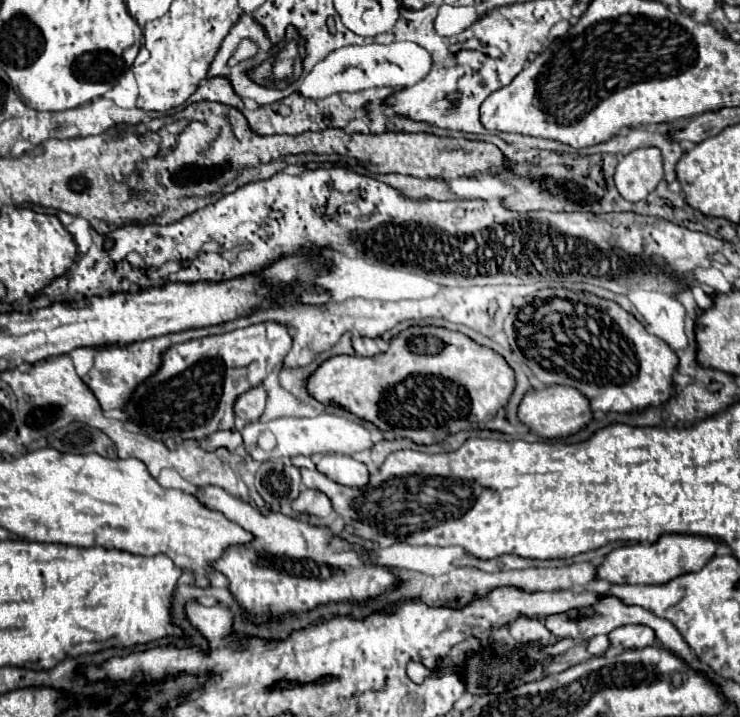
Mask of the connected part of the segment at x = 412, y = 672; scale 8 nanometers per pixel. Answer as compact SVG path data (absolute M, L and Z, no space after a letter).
M411 661L411 663L407 665L407 675L409 675L411 681L423 683L423 679L431 675L431 669L427 669L427 667L421 665L421 663L413 663L413 661Z

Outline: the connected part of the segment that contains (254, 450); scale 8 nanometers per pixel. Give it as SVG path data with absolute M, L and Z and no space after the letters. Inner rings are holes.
M321 413L313 419L299 419L299 417L279 417L279 419L273 419L273 421L255 421L255 423L249 423L241 429L241 435L243 435L243 445L245 445L245 451L257 459L257 461L267 461L267 455L269 457L295 457L295 455L313 455L313 453L341 453L341 455L353 455L357 451L365 451L365 449L371 449L373 447L373 441L371 441L371 433L355 423L355 421L349 421L345 417L339 417L339 415L329 415L329 413ZM263 431L271 431L273 437L275 437L275 447L267 453L259 447L259 435Z

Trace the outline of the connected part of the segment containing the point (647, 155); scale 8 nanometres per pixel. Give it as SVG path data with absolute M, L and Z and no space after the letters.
M655 147L635 149L621 157L613 175L619 195L631 203L643 201L663 179L661 153Z

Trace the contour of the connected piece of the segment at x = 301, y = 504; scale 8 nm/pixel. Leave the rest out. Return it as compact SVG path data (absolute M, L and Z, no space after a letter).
M303 489L301 495L291 503L291 507L299 515L317 517L317 519L323 519L333 511L327 495L323 495L319 491L313 491L313 489Z

